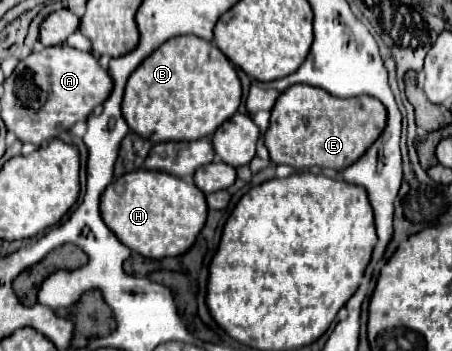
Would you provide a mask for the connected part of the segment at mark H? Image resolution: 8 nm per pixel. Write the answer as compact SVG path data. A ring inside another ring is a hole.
M157 170L127 172L107 186L101 196L103 222L131 250L147 258L169 258L185 254L207 222L205 194L177 176Z

